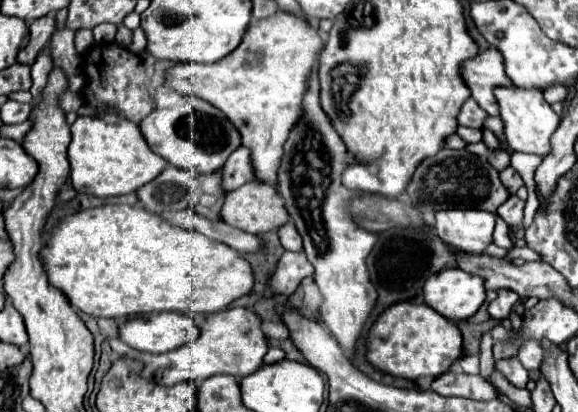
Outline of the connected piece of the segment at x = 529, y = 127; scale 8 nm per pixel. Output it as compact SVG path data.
M498 88L496 100L500 104L500 118L504 122L504 132L508 138L508 146L518 152L548 156L552 146L550 138L560 124L560 116L552 110L552 106L544 100L538 90L522 90L522 88Z

